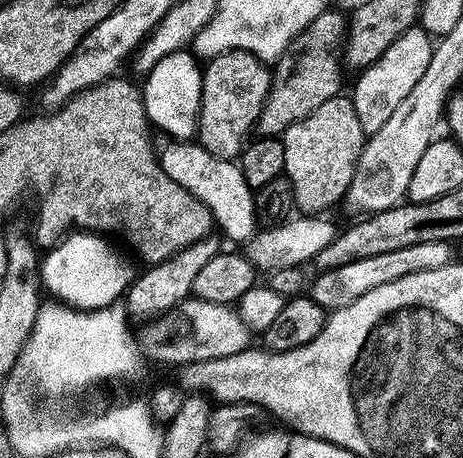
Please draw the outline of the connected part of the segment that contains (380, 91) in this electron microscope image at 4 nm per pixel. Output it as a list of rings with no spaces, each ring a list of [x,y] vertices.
[[[416,27],[405,31],[377,59],[368,69],[358,74],[359,82],[355,85],[353,100],[357,119],[361,119],[361,127],[364,134],[370,135],[378,131],[389,120],[389,115],[403,102],[405,95],[417,84],[417,79],[425,72],[429,65],[433,48],[432,34],[422,27]]]

